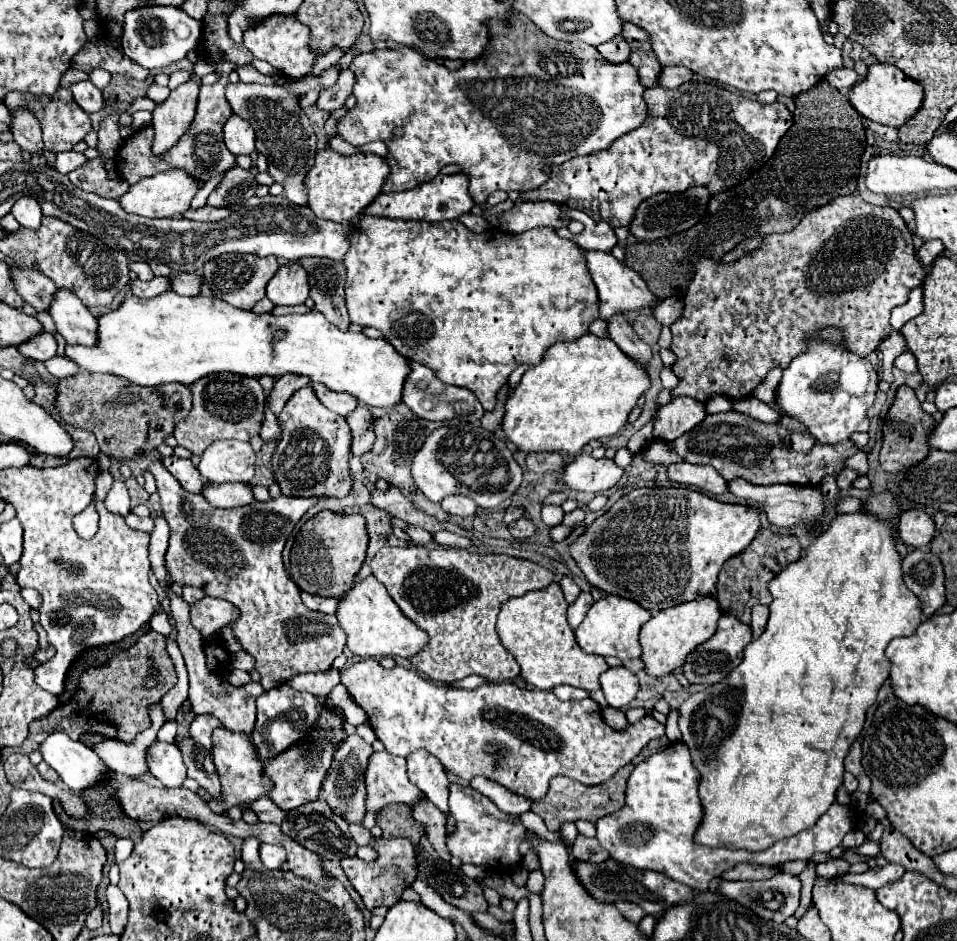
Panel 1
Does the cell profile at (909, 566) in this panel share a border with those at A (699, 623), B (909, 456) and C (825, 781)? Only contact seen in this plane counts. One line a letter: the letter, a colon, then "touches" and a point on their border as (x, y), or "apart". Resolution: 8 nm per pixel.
A: apart
B: apart
C: touches (910, 589)

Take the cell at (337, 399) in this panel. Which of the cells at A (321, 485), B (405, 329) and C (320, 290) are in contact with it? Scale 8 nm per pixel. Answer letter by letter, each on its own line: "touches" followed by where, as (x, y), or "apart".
A: touches (323, 403)
B: apart
C: apart

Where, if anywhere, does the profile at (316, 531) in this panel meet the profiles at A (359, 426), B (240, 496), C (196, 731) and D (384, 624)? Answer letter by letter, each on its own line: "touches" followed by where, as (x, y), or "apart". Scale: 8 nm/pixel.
A: apart
B: apart
C: apart
D: touches (348, 590)

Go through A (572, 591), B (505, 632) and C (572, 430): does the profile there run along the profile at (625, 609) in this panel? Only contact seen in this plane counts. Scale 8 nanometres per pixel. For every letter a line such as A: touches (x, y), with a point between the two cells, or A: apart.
A: apart
B: touches (582, 649)
C: apart

